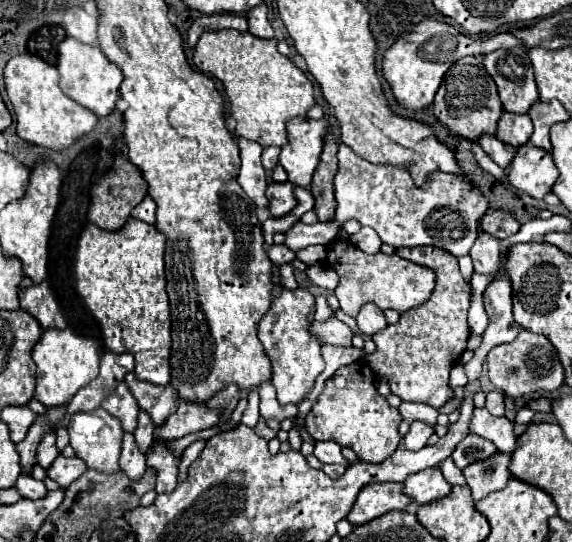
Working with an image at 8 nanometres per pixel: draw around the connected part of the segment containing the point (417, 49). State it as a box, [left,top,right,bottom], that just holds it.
[383,19,521,111]

